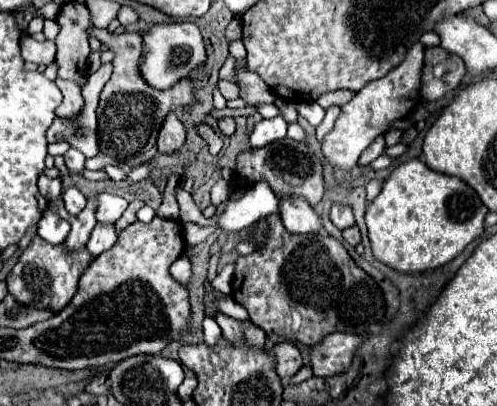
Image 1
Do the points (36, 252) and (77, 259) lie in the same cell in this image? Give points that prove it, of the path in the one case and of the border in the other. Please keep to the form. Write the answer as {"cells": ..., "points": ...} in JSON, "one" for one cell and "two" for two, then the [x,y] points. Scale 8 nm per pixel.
{"cells":"one","points":[[62,258]]}

